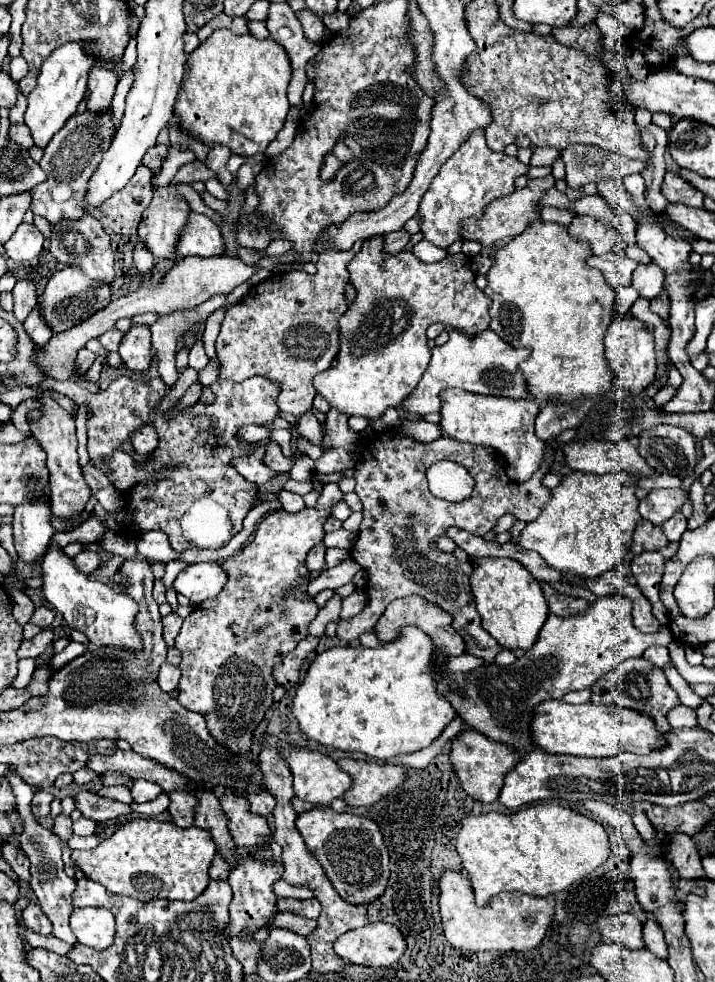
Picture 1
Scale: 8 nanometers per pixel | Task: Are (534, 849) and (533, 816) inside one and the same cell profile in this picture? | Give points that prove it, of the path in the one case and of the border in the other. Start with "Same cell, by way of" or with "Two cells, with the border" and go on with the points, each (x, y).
Same cell, by way of (527, 824)

